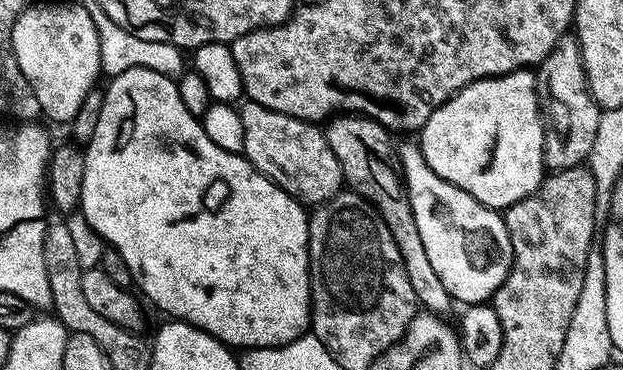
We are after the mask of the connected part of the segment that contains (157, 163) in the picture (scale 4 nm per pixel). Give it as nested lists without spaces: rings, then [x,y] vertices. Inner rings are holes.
[[[131,68],[126,69],[120,75],[114,76],[110,80],[111,84],[105,87],[103,91],[103,104],[101,105],[101,118],[97,121],[97,129],[93,133],[93,137],[88,139],[85,144],[85,181],[81,185],[81,201],[79,207],[83,211],[83,219],[107,242],[106,246],[112,251],[121,253],[121,257],[125,257],[125,265],[129,265],[129,273],[133,280],[134,286],[143,290],[142,298],[152,303],[159,311],[164,311],[167,317],[172,320],[188,323],[197,329],[201,329],[205,333],[209,333],[213,337],[217,337],[221,342],[227,344],[232,349],[246,349],[249,347],[280,347],[289,341],[293,341],[297,337],[308,334],[311,325],[311,262],[309,261],[309,211],[304,204],[298,199],[294,199],[289,193],[285,193],[285,189],[281,189],[273,182],[272,179],[266,179],[260,171],[252,165],[249,160],[242,154],[226,152],[225,149],[218,148],[217,145],[209,139],[202,122],[193,114],[189,113],[189,109],[185,109],[185,104],[181,102],[181,93],[179,92],[179,84],[174,78],[163,76],[161,73],[154,72],[149,68]]]

